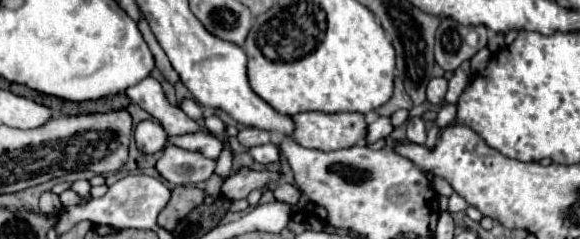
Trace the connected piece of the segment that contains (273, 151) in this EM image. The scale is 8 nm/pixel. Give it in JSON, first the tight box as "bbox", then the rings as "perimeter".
{"bbox":[249,142,279,164],"perimeter":[[[271,142],[269,144],[263,144],[263,146],[249,148],[249,154],[259,164],[273,164],[273,162],[279,160],[279,148],[275,144],[271,144]]]}

